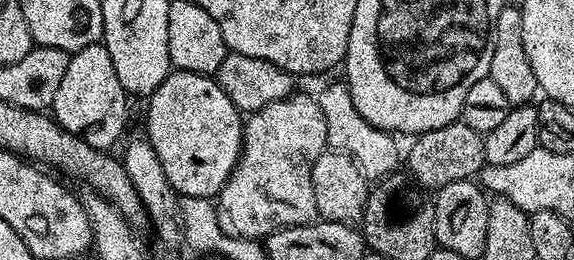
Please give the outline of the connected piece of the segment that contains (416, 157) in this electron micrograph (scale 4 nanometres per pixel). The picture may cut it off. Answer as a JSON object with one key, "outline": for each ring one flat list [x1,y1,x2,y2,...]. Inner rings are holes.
{"outline":[[461,122,440,126,440,130,424,132,411,144,414,145,407,156,405,153,404,164,410,167,409,175,426,190,437,190,448,186,448,182,477,177,487,167,483,133,472,130,472,126]]}

